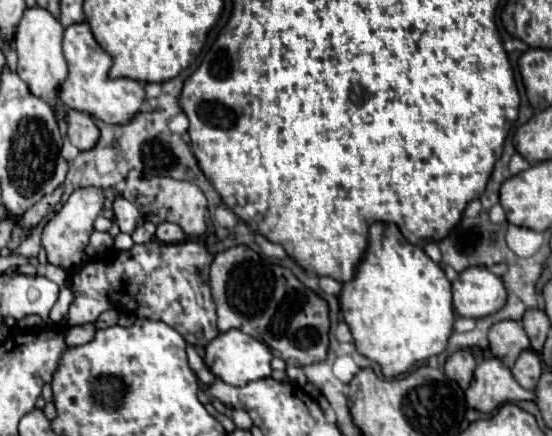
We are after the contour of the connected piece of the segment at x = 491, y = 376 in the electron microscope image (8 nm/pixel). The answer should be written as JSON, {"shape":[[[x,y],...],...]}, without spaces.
{"shape":[[[498,358],[484,360],[476,366],[474,380],[466,392],[466,400],[472,408],[480,412],[494,412],[506,402],[520,402],[520,400],[534,400],[534,392],[522,388],[510,368],[506,368]]]}

